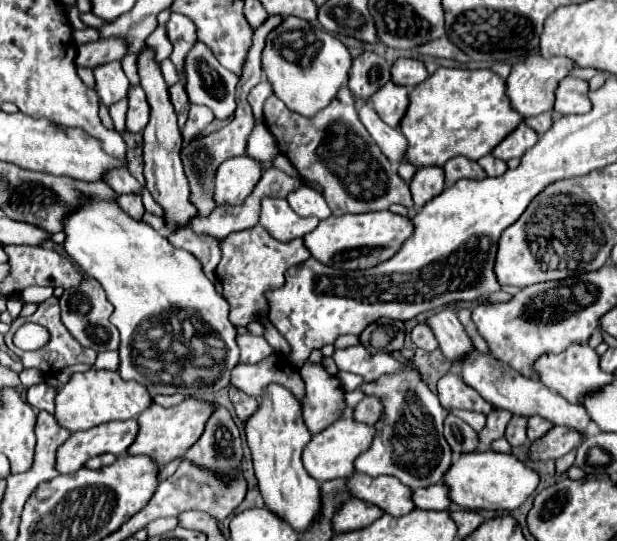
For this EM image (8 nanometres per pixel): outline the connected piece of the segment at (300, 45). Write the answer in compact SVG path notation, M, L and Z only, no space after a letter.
M284 17L284 21L268 33L262 51L262 69L274 95L284 101L288 109L306 117L316 115L334 99L338 89L348 81L350 65L352 57L342 41L324 31L320 23L296 17Z

